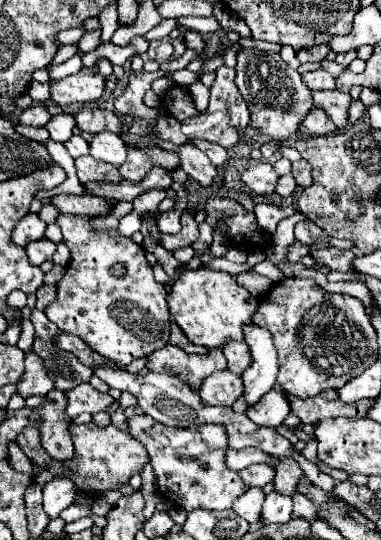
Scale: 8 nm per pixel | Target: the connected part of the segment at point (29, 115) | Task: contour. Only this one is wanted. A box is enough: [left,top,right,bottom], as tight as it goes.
[20,105,52,127]

